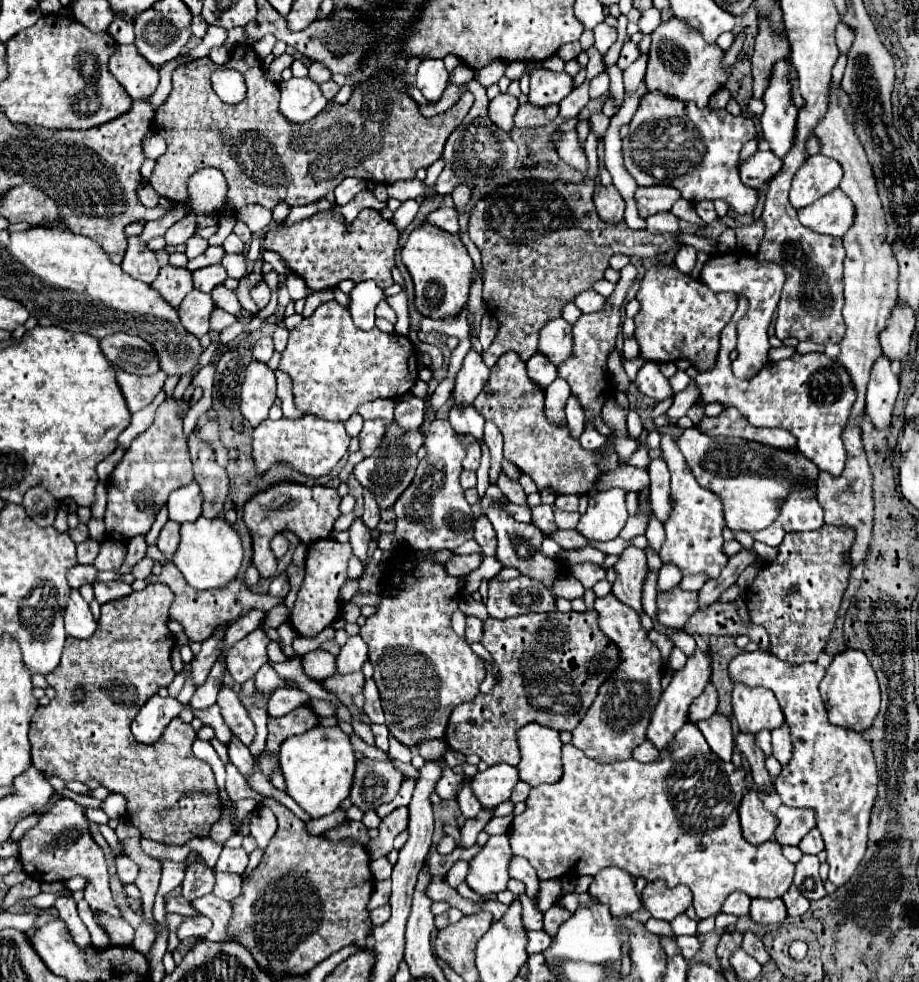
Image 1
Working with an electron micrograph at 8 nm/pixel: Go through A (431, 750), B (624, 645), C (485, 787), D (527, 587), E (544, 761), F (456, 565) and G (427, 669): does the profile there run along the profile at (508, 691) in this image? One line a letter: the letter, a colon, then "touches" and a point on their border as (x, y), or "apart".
A: touches (445, 742)
B: touches (612, 672)
C: touches (503, 762)
D: touches (522, 614)
E: touches (524, 726)
F: apart
G: touches (453, 709)

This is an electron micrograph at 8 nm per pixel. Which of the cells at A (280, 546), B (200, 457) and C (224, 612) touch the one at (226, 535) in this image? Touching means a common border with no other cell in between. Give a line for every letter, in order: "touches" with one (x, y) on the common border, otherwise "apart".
A: apart
B: touches (210, 517)
C: touches (194, 586)

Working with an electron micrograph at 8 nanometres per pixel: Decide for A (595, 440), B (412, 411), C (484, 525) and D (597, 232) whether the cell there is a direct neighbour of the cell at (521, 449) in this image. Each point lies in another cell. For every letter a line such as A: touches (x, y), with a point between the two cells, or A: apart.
A: touches (585, 447)
B: apart
C: apart
D: touches (506, 352)

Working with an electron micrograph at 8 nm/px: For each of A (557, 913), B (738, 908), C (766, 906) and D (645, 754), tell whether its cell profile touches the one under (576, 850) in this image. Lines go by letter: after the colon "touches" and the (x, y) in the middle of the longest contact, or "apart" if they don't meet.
A: apart
B: touches (731, 893)
C: touches (766, 898)
D: touches (639, 760)

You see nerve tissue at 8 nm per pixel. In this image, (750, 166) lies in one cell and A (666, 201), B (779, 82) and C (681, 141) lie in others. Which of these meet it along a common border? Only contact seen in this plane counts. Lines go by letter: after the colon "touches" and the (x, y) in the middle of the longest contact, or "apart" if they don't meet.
A: apart
B: touches (772, 152)
C: touches (744, 182)

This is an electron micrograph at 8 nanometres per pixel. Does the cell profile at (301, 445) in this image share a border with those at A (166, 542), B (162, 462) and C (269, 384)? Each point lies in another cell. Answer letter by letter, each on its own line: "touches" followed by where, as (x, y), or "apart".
A: apart
B: apart
C: touches (261, 422)

